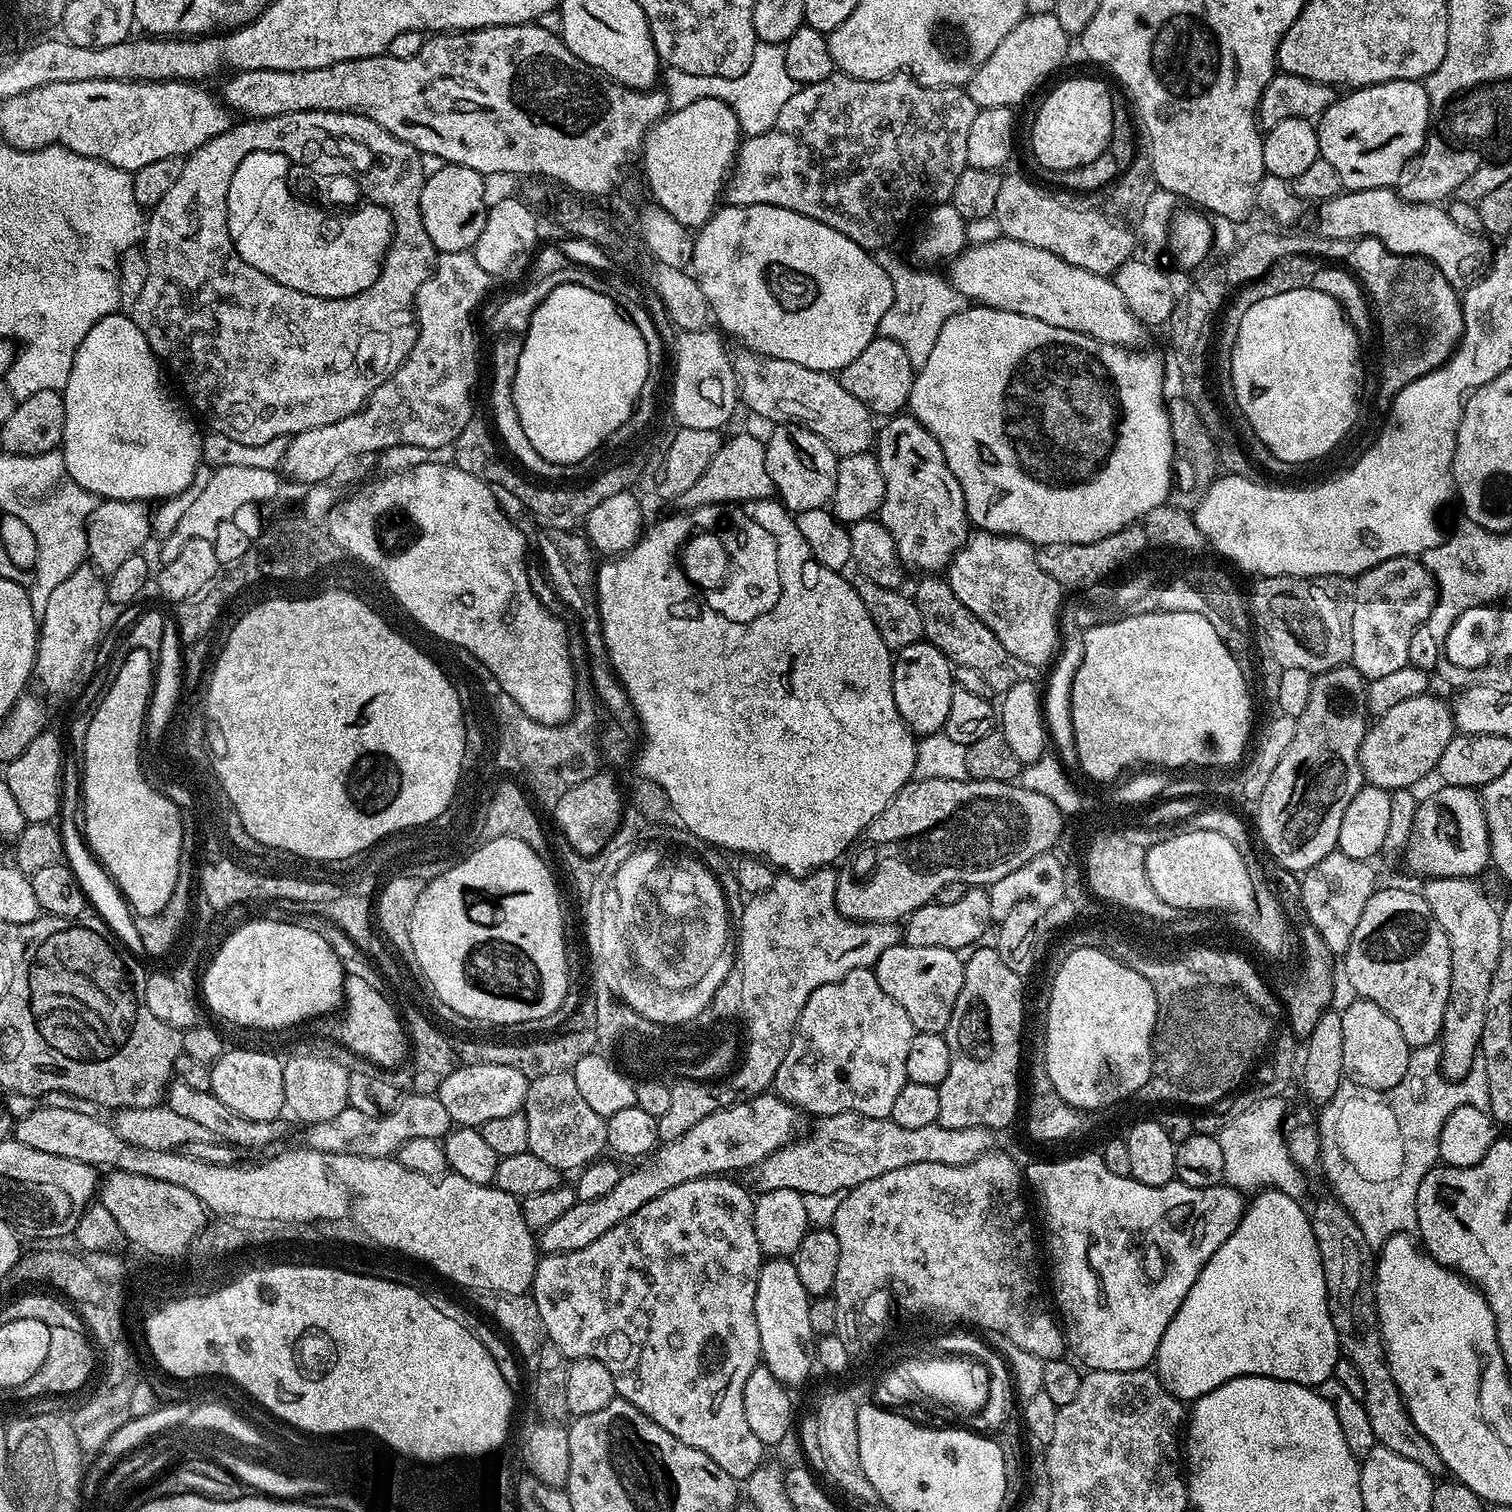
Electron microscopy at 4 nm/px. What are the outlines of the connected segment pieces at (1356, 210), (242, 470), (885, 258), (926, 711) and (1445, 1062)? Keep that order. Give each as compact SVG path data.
M1367 188L1357 192L1344 190L1339 196L1323 201L1319 208L1316 228L1325 236L1325 241L1355 242L1373 236L1381 240L1391 252L1403 256L1423 256L1453 286L1467 285L1485 267L1484 244L1477 233L1454 226L1443 207L1435 204L1407 204L1392 188Z
M224 466L213 469L212 476L187 506L170 536L160 548L160 562L165 565L178 558L179 551L188 541L202 538L213 541L220 522L231 520L239 507L246 504L261 505L272 502L272 494L276 488L278 474L275 469L254 466Z
M884 250L879 253L878 259L881 264L890 265L890 282L894 286L894 302L890 302L890 310L880 323L879 335L890 338L906 350L906 358L910 358L910 366L918 370L926 366L926 358L930 358L930 350L934 350L934 342L938 342L938 334L946 322L954 314L958 314L966 307L964 295L947 282L942 276L935 276L935 271L920 270L915 272L912 268L904 268L900 260L891 264L891 251Z
M921 642L899 649L892 661L892 689L898 714L917 737L935 736L950 711L954 691L954 665L933 644Z
M1437 876L1423 881L1422 895L1434 918L1442 926L1452 951L1450 992L1440 1031L1438 1049L1440 1071L1447 1079L1459 1082L1477 1063L1484 1019L1488 1009L1490 982L1498 966L1504 945L1500 929L1500 912L1492 900L1476 885L1477 881L1463 876Z

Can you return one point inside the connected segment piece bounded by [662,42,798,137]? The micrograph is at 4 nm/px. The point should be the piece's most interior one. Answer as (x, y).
(757, 97)

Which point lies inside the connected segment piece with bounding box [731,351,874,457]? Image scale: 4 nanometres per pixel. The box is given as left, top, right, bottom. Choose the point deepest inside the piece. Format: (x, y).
(774, 389)

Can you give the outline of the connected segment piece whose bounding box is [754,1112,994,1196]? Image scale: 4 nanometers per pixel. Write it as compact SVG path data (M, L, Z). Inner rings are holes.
M856 1112L822 1116L815 1123L809 1136L793 1139L755 1165L754 1173L761 1189L781 1188L808 1196L844 1194L862 1182L870 1182L870 1178L878 1178L902 1166L918 1162L962 1166L994 1148L994 1132L990 1128L954 1130L934 1123L918 1126L918 1130L906 1130L906 1126L898 1126L891 1118L879 1120L873 1116L859 1116Z

